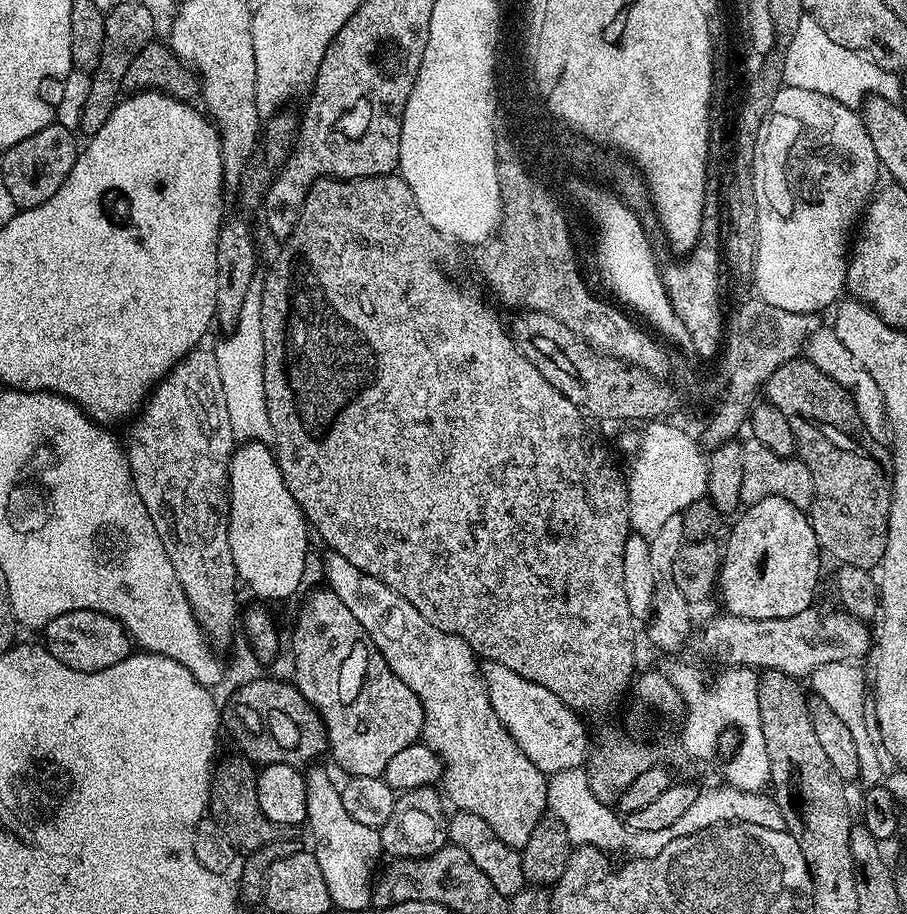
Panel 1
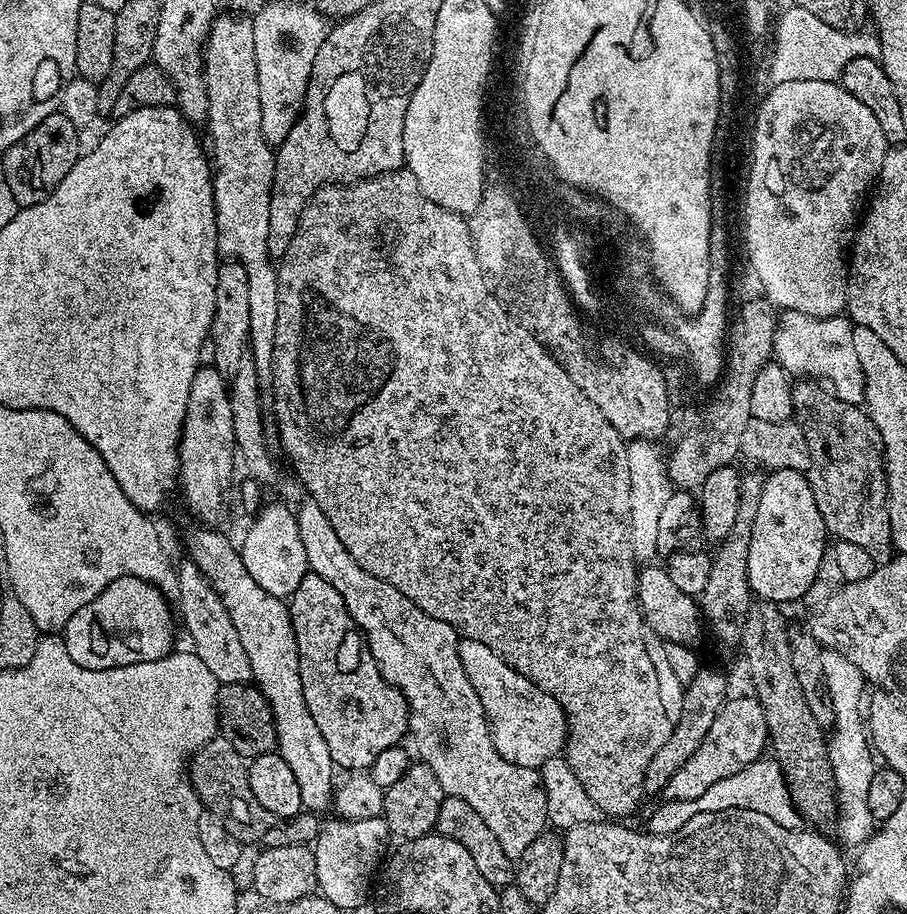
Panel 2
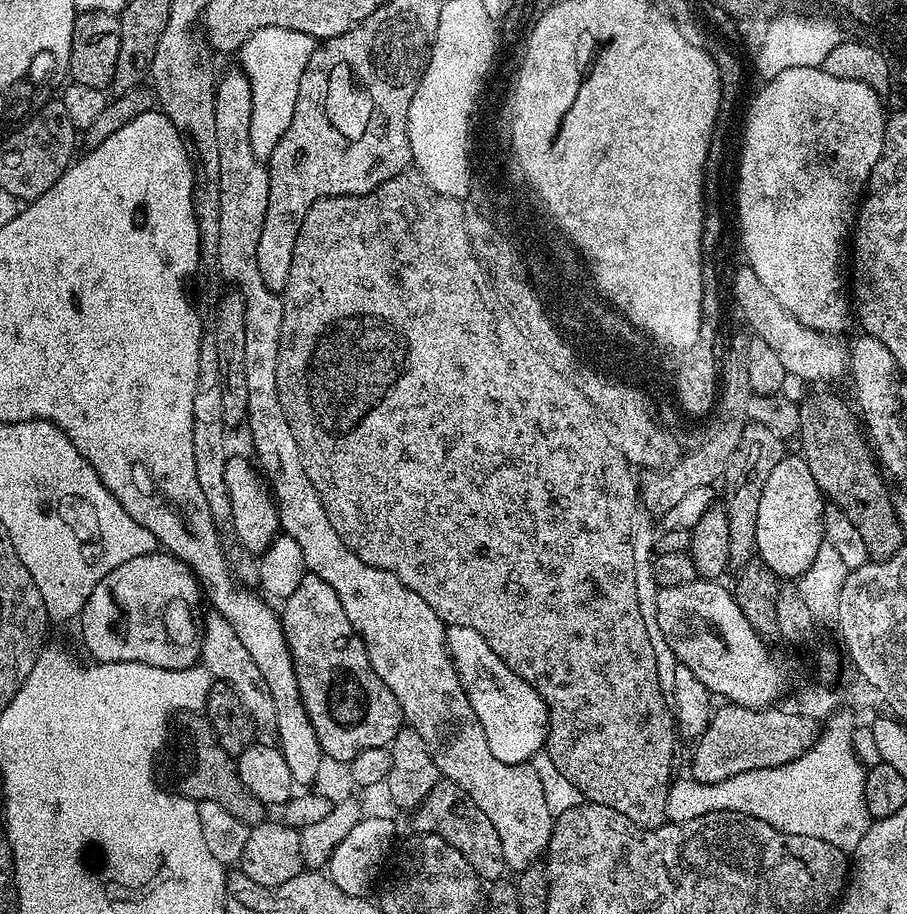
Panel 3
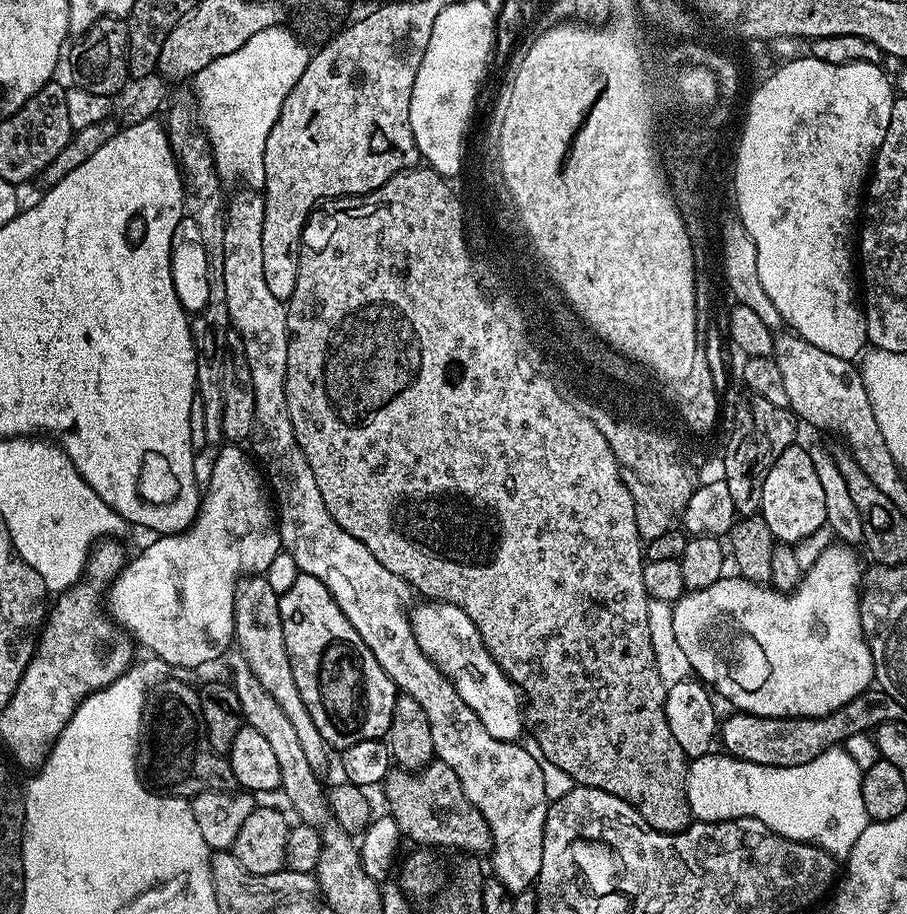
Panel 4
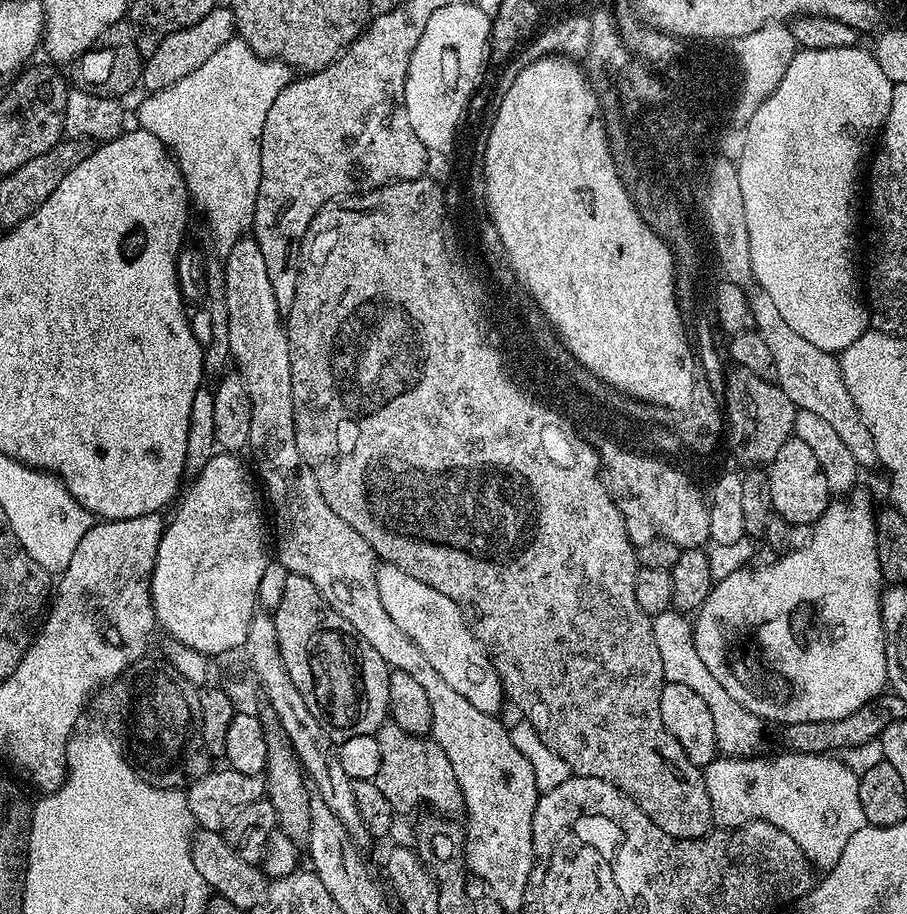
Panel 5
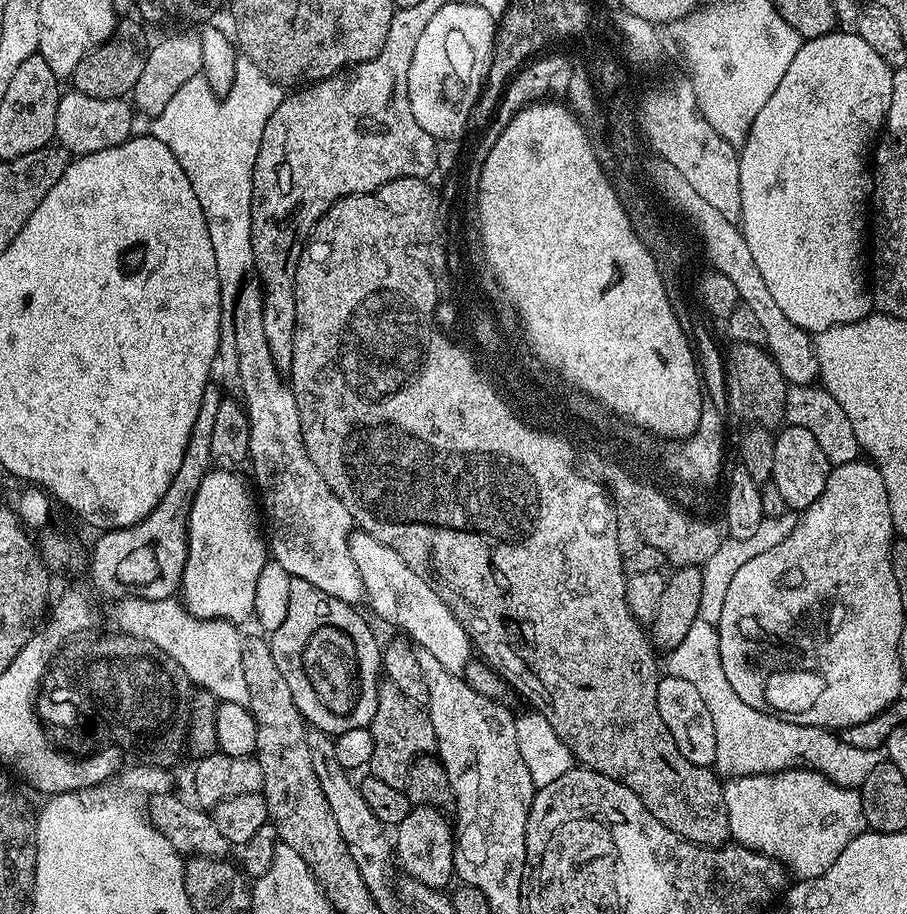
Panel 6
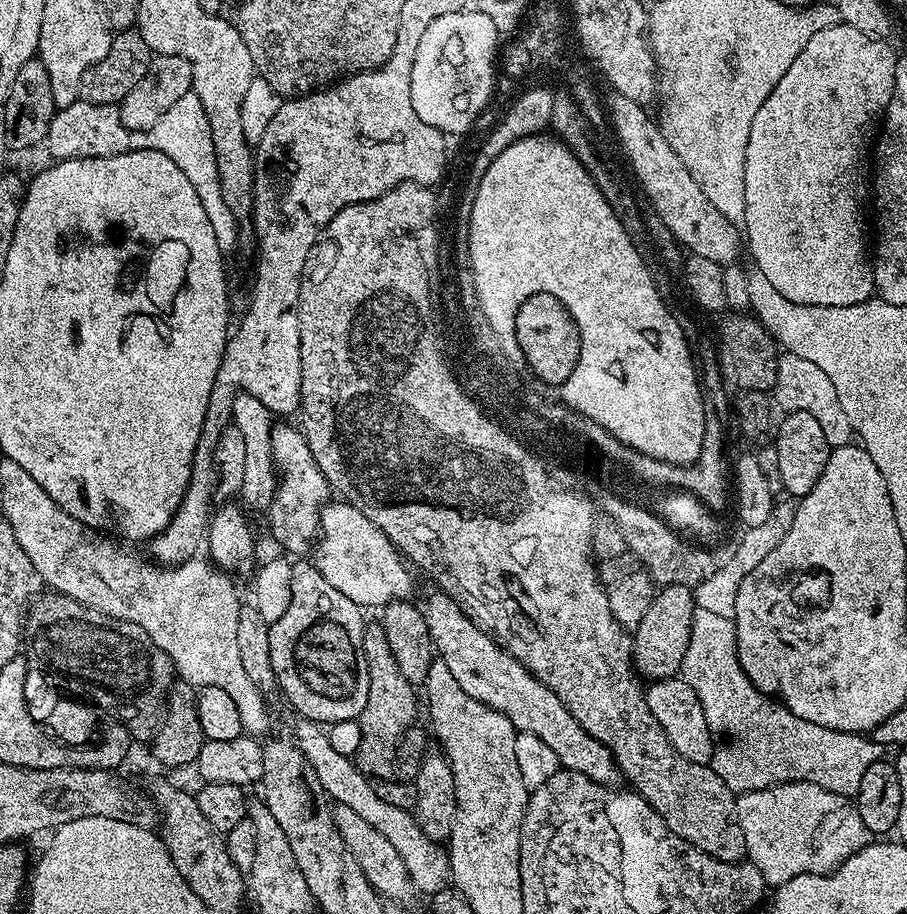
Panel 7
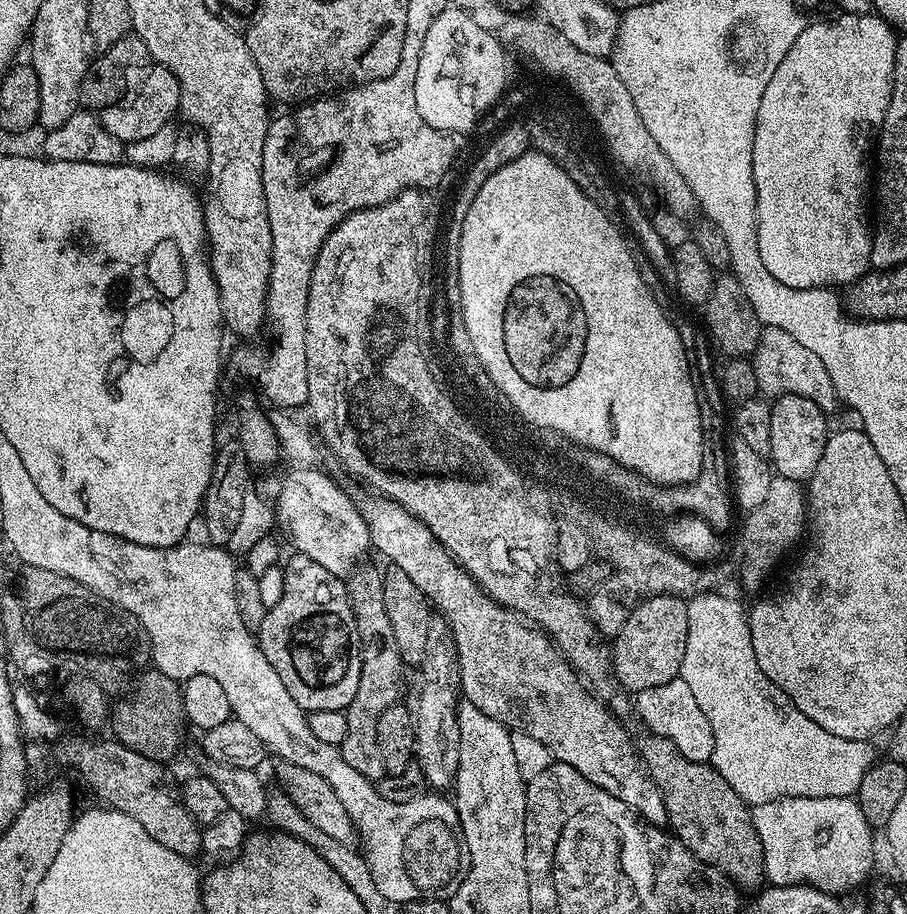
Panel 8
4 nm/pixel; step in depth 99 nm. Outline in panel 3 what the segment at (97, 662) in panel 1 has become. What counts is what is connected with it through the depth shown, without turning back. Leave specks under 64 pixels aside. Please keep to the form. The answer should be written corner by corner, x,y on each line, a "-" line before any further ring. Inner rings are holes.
157,550
145,556
130,558
130,562
122,562
122,566
110,570
110,574
98,582
86,606
80,611
78,625
84,648
92,655
93,661
101,664
138,662
166,670
193,667
200,660
200,600
202,604
202,587
196,573
177,556

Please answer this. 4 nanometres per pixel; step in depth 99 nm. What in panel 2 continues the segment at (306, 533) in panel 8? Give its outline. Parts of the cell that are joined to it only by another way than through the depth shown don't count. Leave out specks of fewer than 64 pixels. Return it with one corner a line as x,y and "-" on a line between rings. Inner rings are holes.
461,639
458,654
462,658
462,670
466,670
466,678
470,678
470,686
474,686
474,694
478,694
484,707
494,746
506,762
538,770
550,758
563,753
568,742
568,718
554,697
514,671
482,642

